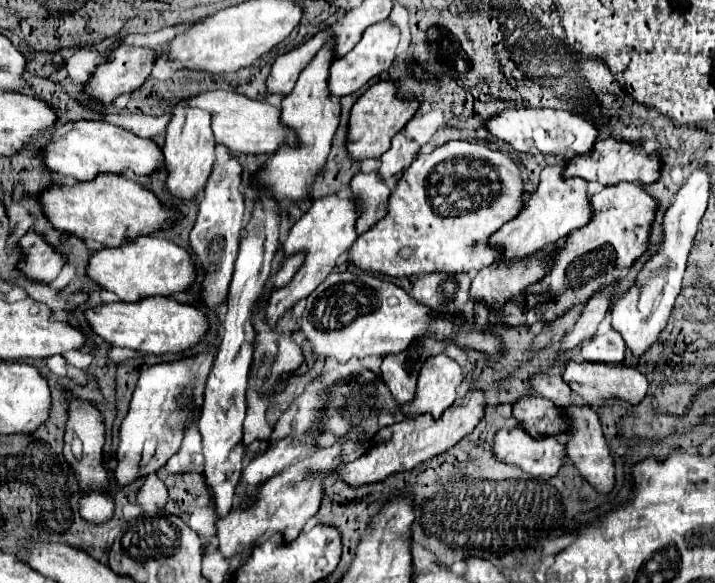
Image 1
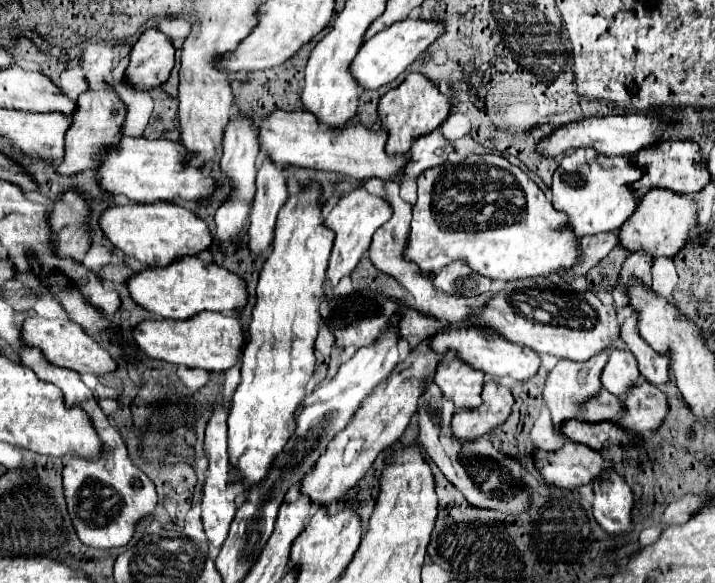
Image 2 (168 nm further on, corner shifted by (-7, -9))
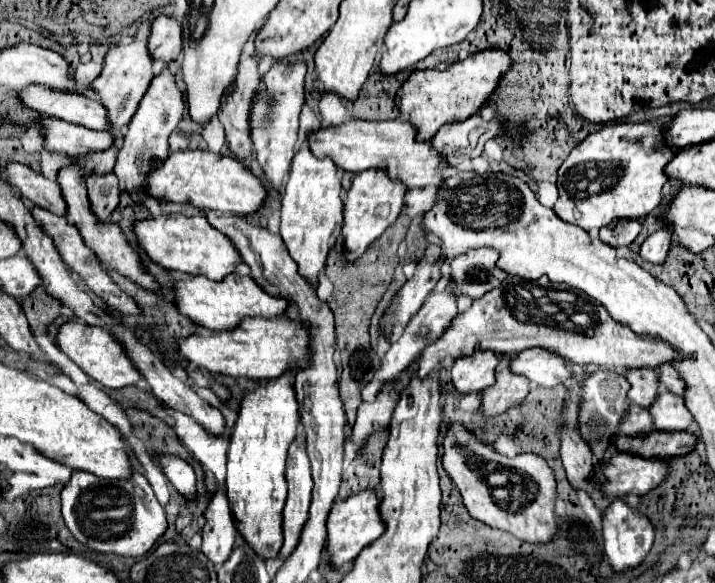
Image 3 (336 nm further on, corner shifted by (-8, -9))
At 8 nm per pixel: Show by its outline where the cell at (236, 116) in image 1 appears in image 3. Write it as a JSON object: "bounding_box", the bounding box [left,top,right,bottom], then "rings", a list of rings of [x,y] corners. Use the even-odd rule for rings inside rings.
{"bounding_box":[308,119,448,189],"rings":[[[406,119],[394,121],[352,121],[338,127],[318,129],[308,133],[310,149],[318,157],[332,157],[336,165],[350,173],[362,173],[372,167],[386,165],[392,179],[404,181],[410,189],[414,187],[442,187],[446,175],[442,169],[448,167],[448,161],[432,147],[432,141],[416,141],[416,127]]]}

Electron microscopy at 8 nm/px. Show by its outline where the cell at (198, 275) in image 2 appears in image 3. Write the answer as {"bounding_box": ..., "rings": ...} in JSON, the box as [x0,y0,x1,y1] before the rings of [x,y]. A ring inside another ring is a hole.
{"bounding_box":[176,273,288,331],"rings":[[[236,273],[228,275],[224,281],[212,281],[208,277],[190,277],[186,281],[178,281],[176,303],[180,313],[210,331],[236,329],[246,317],[274,319],[284,315],[288,307],[288,301],[284,301],[284,297],[272,297],[252,277],[238,277]]]}

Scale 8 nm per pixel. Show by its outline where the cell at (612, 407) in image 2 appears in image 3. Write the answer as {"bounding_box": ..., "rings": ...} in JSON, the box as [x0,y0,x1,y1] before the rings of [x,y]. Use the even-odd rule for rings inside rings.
{"bounding_box":[622,405,654,437],"rings":[[[632,405],[632,409],[628,409],[628,421],[624,421],[622,433],[636,437],[636,435],[652,433],[652,429],[654,429],[654,421],[652,421],[650,411],[644,407]]]}

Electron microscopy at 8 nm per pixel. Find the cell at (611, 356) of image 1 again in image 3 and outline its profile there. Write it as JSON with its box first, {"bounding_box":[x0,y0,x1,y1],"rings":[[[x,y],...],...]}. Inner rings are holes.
{"bounding_box":[624,369,660,407],"rings":[[[632,369],[632,373],[624,373],[628,377],[628,383],[632,385],[628,399],[634,405],[640,407],[650,407],[656,397],[658,397],[658,387],[660,387],[660,379],[658,373],[652,369]]]}

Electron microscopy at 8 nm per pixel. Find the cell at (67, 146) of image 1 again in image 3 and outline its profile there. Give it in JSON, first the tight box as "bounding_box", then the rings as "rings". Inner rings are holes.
{"bounding_box":[146,151,268,215],"rings":[[[180,151],[172,153],[166,161],[160,163],[158,169],[152,169],[146,181],[148,193],[172,201],[172,203],[190,203],[198,209],[214,209],[222,213],[234,215],[252,215],[268,197],[268,189],[264,183],[242,163],[234,157],[216,155],[210,151]]]}

